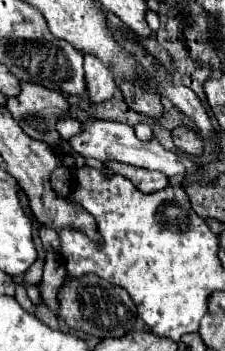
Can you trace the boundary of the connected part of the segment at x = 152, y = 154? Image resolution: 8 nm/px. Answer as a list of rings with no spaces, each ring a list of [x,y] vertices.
[[[95,120],[95,122],[83,122],[85,130],[77,136],[73,136],[69,140],[71,150],[75,154],[81,154],[83,158],[97,158],[97,160],[117,160],[123,164],[131,164],[137,168],[145,168],[145,170],[157,170],[163,172],[165,176],[175,176],[175,174],[195,174],[197,166],[195,162],[191,162],[185,156],[173,154],[169,150],[165,150],[159,140],[153,136],[151,140],[143,142],[135,136],[133,128],[115,120]]]

